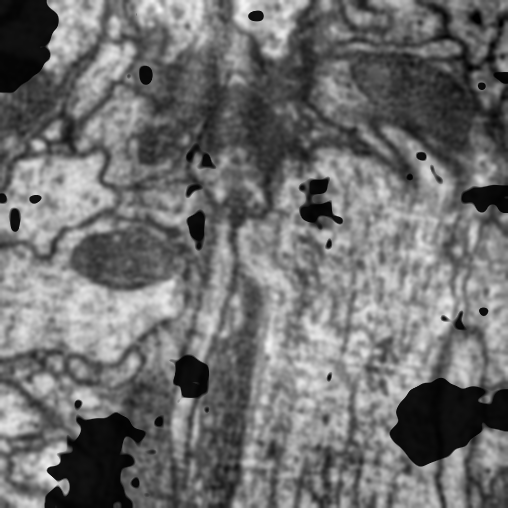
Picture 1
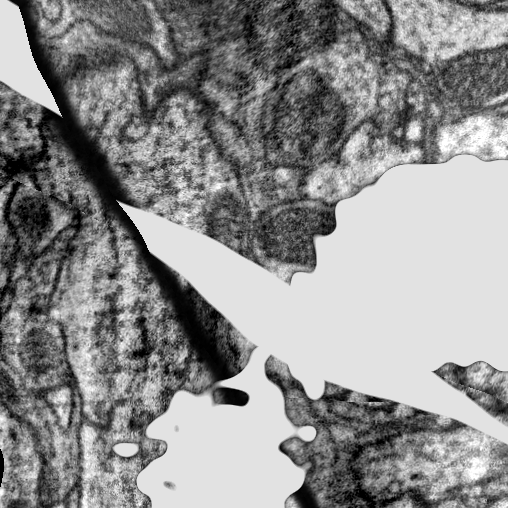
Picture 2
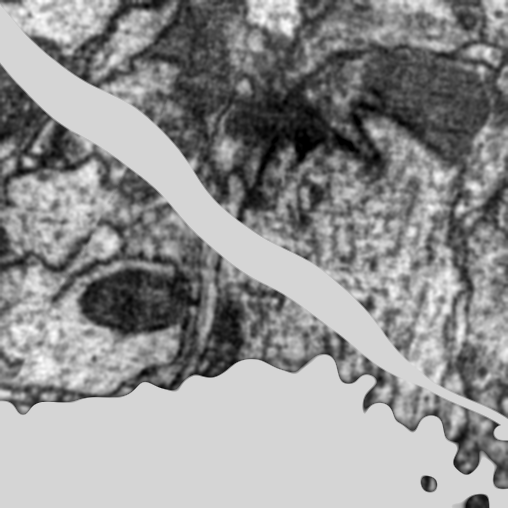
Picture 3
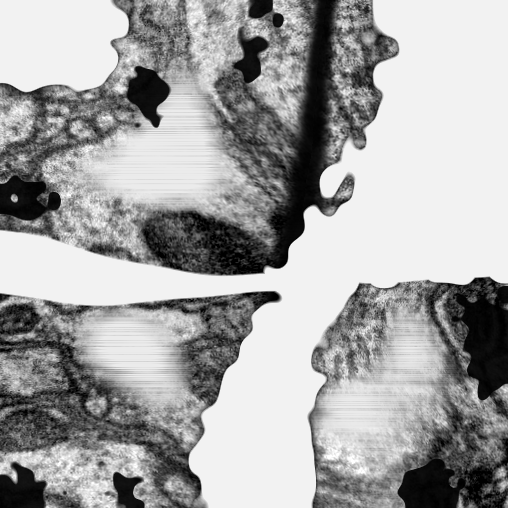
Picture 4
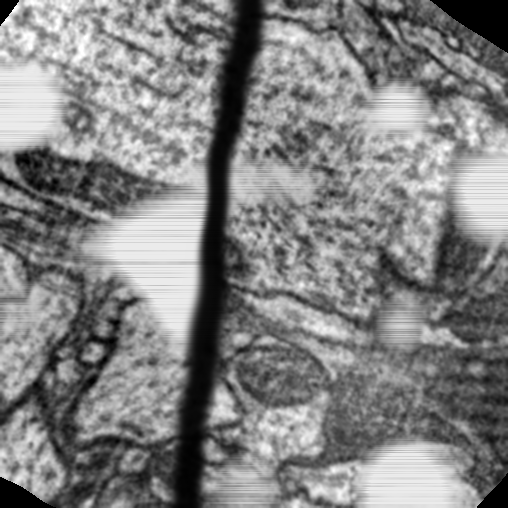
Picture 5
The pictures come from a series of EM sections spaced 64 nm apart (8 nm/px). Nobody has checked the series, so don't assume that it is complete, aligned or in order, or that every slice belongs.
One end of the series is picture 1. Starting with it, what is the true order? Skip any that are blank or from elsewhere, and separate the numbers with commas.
1, 3, 5, 2, 4

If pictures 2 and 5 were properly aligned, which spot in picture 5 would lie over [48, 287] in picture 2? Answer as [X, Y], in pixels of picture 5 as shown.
[353, 40]

